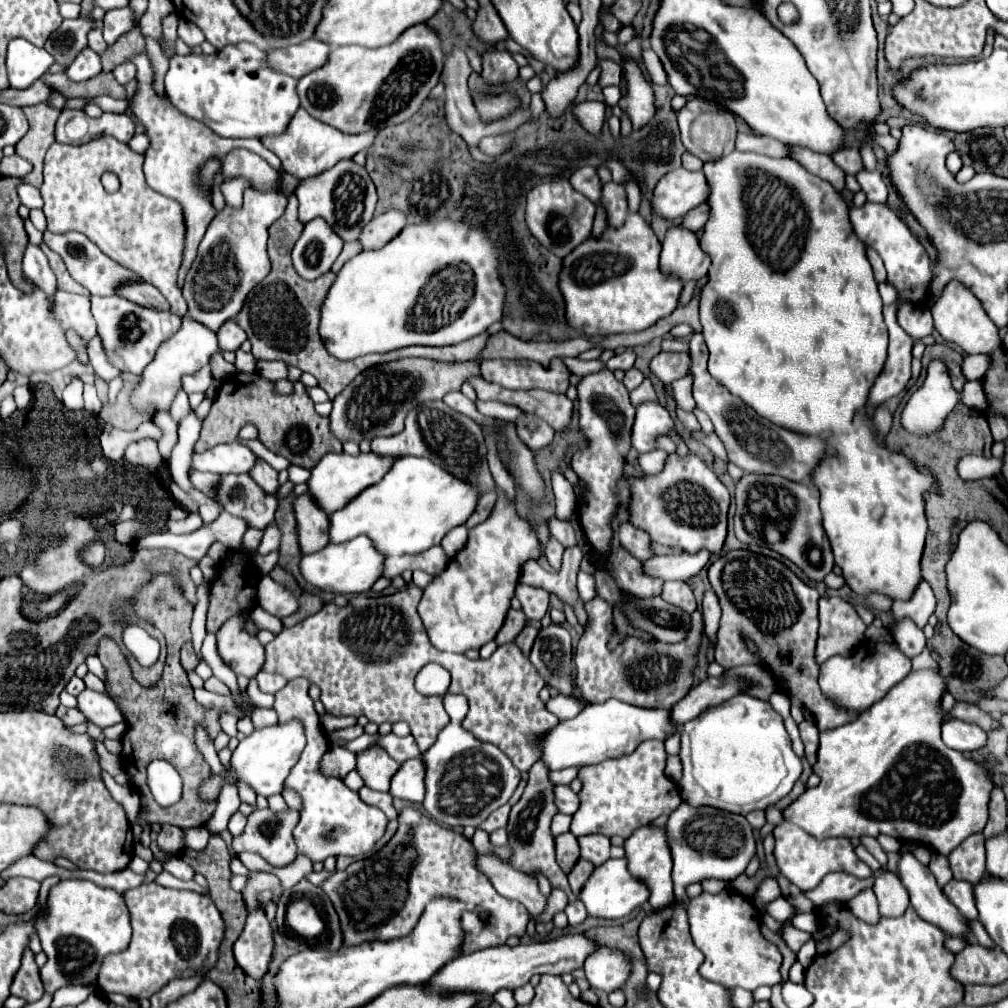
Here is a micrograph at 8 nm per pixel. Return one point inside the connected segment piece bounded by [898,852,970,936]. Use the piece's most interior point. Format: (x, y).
(926, 896)

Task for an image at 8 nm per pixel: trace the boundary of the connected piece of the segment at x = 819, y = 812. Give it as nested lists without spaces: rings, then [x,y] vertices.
[[[936,670],[910,672],[884,696],[884,700],[872,704],[854,722],[820,734],[820,748],[812,766],[812,772],[820,776],[820,784],[816,790],[804,790],[790,806],[786,806],[782,810],[784,820],[800,826],[814,838],[888,834],[900,842],[934,846],[946,856],[972,832],[982,832],[988,820],[988,796],[992,782],[986,778],[986,772],[978,762],[970,758],[966,760],[960,752],[950,750],[942,742],[942,716],[938,712],[938,704],[944,690],[944,680],[940,680]]]

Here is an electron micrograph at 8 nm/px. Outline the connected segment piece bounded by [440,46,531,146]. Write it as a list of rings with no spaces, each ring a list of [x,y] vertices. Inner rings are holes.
[[[454,46],[452,52],[448,54],[446,62],[444,62],[444,70],[442,70],[442,76],[440,76],[440,82],[444,84],[444,90],[446,90],[446,120],[448,120],[448,126],[458,132],[466,144],[470,146],[476,146],[480,138],[490,135],[508,134],[508,132],[515,131],[518,126],[530,120],[530,109],[516,111],[514,114],[508,116],[508,120],[500,120],[500,122],[494,122],[494,124],[480,124],[480,120],[476,120],[476,108],[472,108],[472,98],[470,98],[470,90],[468,90],[468,76],[470,76],[472,68],[468,64],[468,56],[464,54],[464,50],[460,46]]]

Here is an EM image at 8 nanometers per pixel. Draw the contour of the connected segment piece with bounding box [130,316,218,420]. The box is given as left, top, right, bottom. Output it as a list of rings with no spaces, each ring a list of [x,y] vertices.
[[[184,316],[182,328],[170,336],[168,340],[164,340],[154,356],[154,360],[148,364],[148,368],[144,368],[144,372],[140,374],[138,384],[134,386],[132,394],[130,394],[130,402],[136,408],[136,412],[150,416],[150,420],[154,420],[160,412],[170,410],[176,394],[180,392],[180,380],[184,374],[194,374],[198,368],[208,364],[208,358],[218,352],[218,342],[216,342],[216,334],[208,328],[204,328],[202,324],[194,322],[192,318]]]

